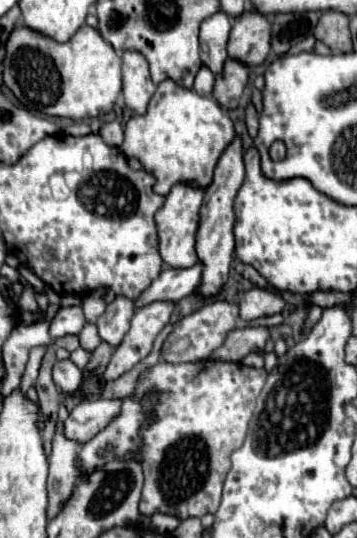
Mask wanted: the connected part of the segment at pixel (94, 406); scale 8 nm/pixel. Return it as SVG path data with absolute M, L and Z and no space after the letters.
M84 399L70 411L68 419L64 421L64 435L76 443L86 443L98 431L102 431L118 413L118 399Z

